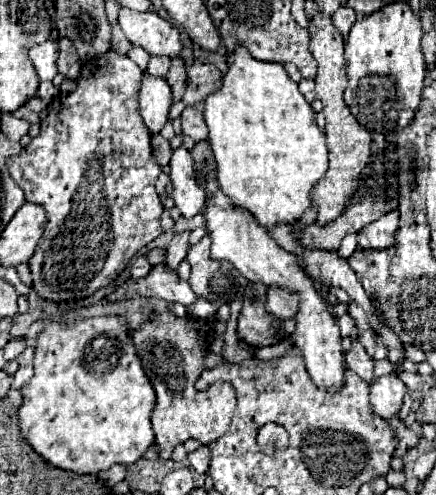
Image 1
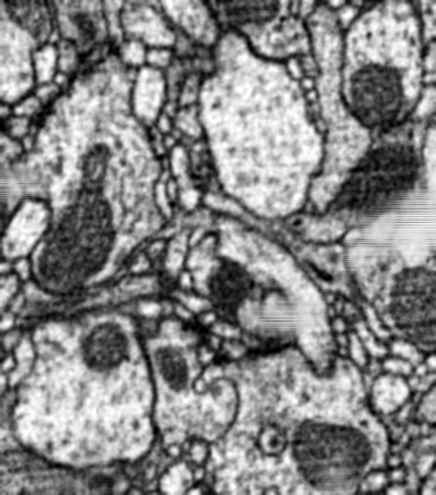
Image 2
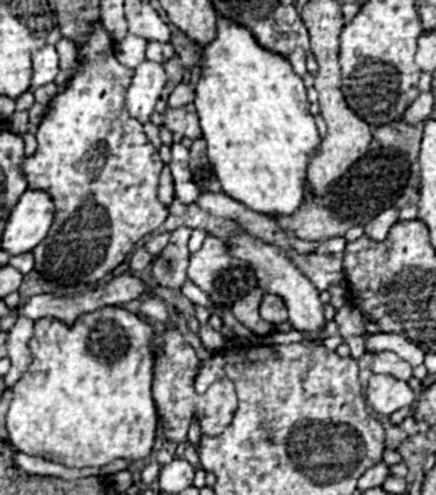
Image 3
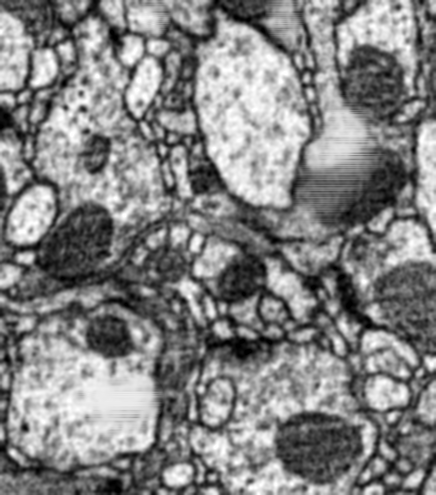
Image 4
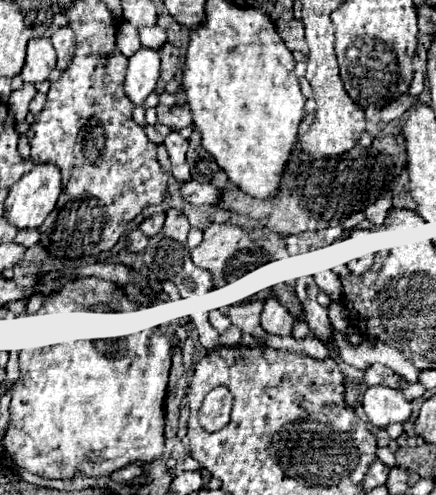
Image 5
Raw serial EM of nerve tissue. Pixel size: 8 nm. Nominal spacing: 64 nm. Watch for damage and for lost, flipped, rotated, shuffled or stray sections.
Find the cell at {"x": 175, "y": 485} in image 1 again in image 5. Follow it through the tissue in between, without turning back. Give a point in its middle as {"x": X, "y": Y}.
{"x": 189, "y": 482}

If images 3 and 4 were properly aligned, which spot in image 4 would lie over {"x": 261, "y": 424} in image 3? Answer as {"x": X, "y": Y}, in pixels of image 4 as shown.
{"x": 261, "y": 424}

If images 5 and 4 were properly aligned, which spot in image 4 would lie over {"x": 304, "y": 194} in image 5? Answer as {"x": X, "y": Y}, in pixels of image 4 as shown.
{"x": 306, "y": 201}

